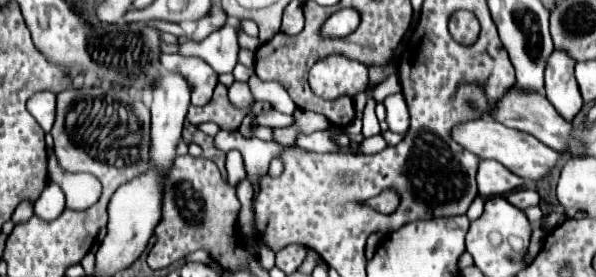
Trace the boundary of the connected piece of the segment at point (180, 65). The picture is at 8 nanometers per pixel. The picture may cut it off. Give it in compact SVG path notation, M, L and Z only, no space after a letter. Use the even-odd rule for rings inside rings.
M163 55L163 65L167 65L169 71L179 73L189 83L191 105L202 107L211 99L219 75L203 59L183 55Z

